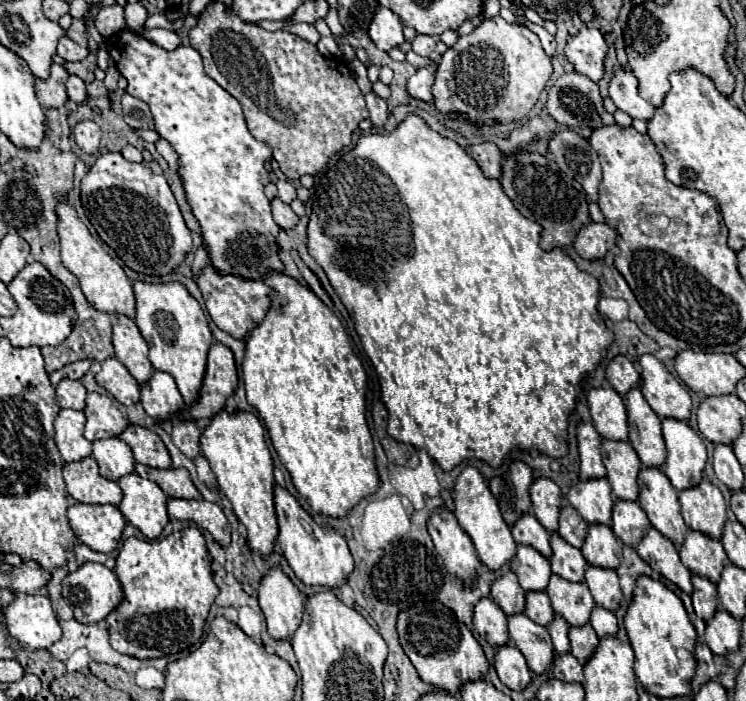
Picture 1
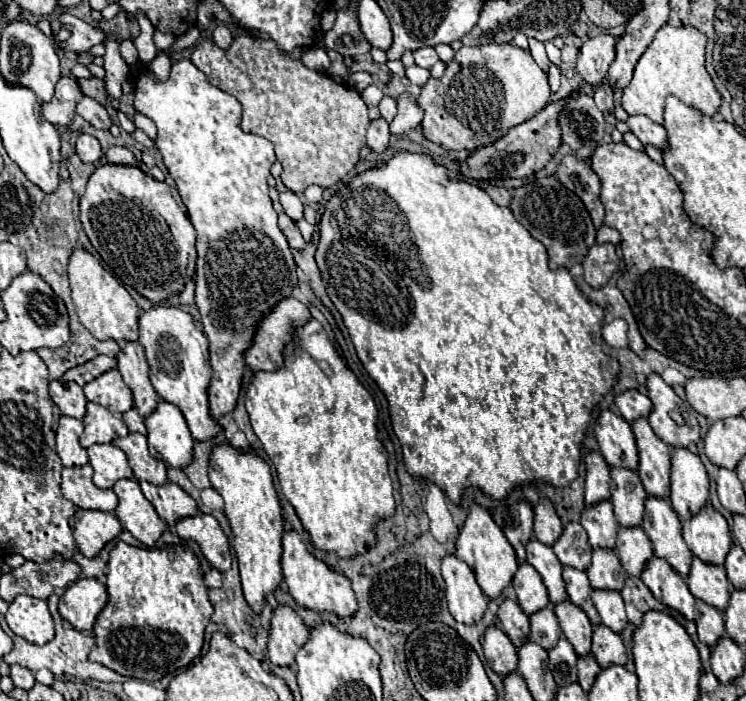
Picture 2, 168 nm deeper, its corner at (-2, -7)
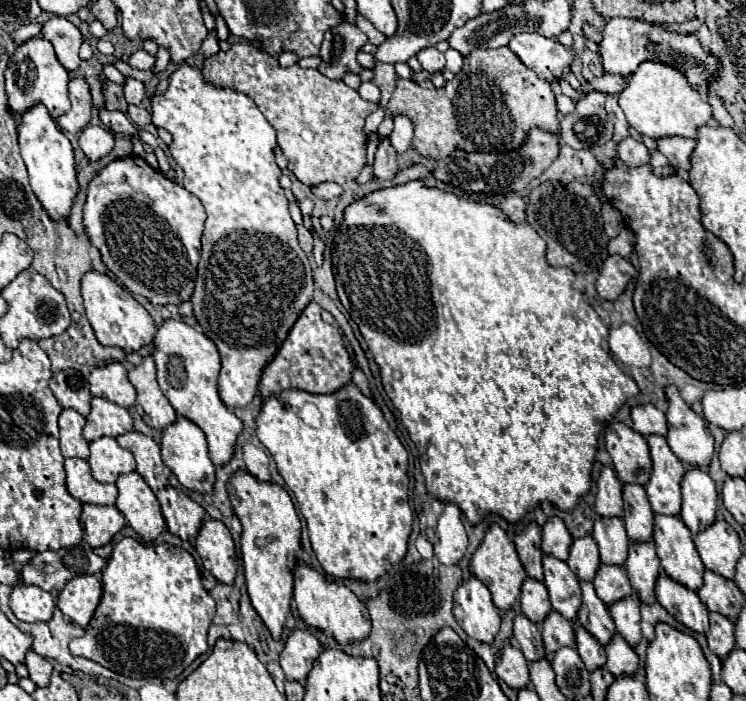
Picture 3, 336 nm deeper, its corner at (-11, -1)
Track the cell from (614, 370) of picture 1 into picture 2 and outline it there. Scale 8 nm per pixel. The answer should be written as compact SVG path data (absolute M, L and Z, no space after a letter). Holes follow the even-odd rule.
M626 391L622 395L616 397L616 407L620 409L622 417L632 423L640 417L648 417L650 411L652 411L652 401L642 395L640 391Z

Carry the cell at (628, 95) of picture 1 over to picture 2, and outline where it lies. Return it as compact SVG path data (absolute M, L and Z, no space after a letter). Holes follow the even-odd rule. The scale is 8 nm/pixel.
M634 115L628 117L628 127L630 131L642 141L642 145L654 145L660 151L666 151L668 147L668 135L666 129L658 123L650 123L650 119L646 119L644 115Z

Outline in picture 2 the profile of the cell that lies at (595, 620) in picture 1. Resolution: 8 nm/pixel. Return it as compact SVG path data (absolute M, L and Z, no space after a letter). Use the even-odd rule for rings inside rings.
M598 625L594 629L594 637L592 637L592 655L596 657L598 665L602 669L612 667L612 665L624 665L628 655L626 655L626 647L620 639L618 633L610 631L604 625Z

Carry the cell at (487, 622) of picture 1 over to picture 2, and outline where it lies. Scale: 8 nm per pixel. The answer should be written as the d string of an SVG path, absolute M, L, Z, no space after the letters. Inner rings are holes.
M490 627L486 631L482 647L484 647L484 657L490 663L494 673L504 677L504 675L516 671L516 661L518 661L516 647L498 627Z

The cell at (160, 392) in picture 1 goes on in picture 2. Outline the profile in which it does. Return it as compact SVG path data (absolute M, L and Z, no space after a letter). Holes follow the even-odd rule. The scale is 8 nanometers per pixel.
M160 401L156 411L146 417L150 455L162 461L166 467L184 469L192 463L194 439L186 427L186 419L178 407Z

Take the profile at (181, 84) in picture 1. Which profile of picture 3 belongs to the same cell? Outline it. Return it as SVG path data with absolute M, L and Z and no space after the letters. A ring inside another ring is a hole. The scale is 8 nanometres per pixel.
M183 63L177 67L177 71L171 75L169 87L159 93L159 95L151 95L151 109L153 109L153 125L167 129L173 135L173 141L169 145L171 157L175 159L175 163L185 171L185 179L183 179L183 187L193 193L205 207L207 213L207 221L205 221L205 229L203 229L203 251L201 251L201 261L199 261L199 269L197 269L197 279L195 279L195 291L193 291L193 313L195 319L201 323L203 331L207 337L213 339L213 343L219 349L221 355L221 373L219 373L219 397L221 401L229 407L229 409L237 409L237 407L245 407L253 401L255 393L257 393L257 385L259 385L259 377L263 367L269 363L269 359L277 353L277 349L281 347L283 339L287 337L287 331L293 327L293 323L297 321L297 317L301 315L301 311L305 309L305 305L313 299L313 275L311 275L311 265L307 255L303 253L303 249L299 247L297 241L297 229L295 223L289 215L287 209L287 199L285 193L279 185L279 177L281 177L281 169L275 163L275 147L277 147L277 133L275 129L269 125L269 121L263 117L263 113L257 109L255 101L251 101L251 97L247 97L245 93L239 93L235 89L227 89L227 87L217 87L211 85L211 81L207 81L201 73L199 67Z

